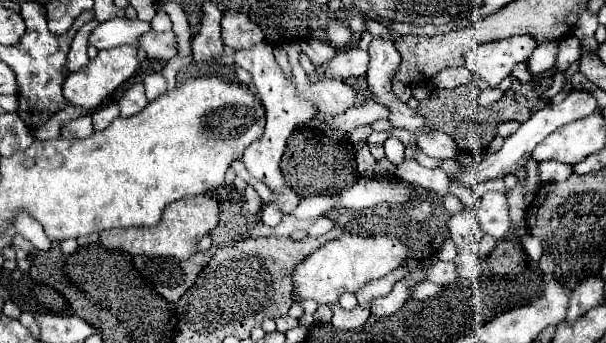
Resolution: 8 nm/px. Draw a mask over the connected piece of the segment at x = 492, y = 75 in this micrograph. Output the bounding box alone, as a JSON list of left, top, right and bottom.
[465,36,537,86]

